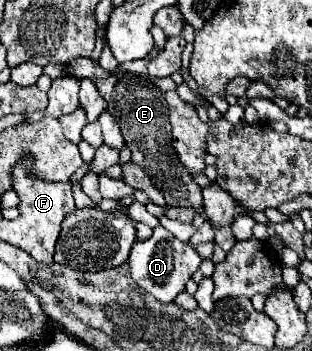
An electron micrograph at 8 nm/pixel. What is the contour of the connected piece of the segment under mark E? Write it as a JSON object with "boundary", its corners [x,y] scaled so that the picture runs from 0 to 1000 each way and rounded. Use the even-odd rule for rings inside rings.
{"boundary":[[[285,165],[240,171],[221,182],[221,205],[247,222],[285,222],[304,228],[304,245],[317,268],[343,285],[349,308],[343,319],[369,336],[369,348],[388,359],[388,382],[401,393],[401,410],[420,427],[420,462],[433,462],[446,479],[465,484],[465,496],[484,507],[497,536],[529,558],[535,587],[587,587],[587,593],[651,593],[644,575],[644,530],[619,513],[606,484],[574,462],[567,433],[548,405],[548,353],[542,353],[542,308],[522,279],[522,262],[484,239],[478,228],[439,217],[439,211],[388,211],[369,217],[343,199],[330,199],[317,182],[304,182]]]}

